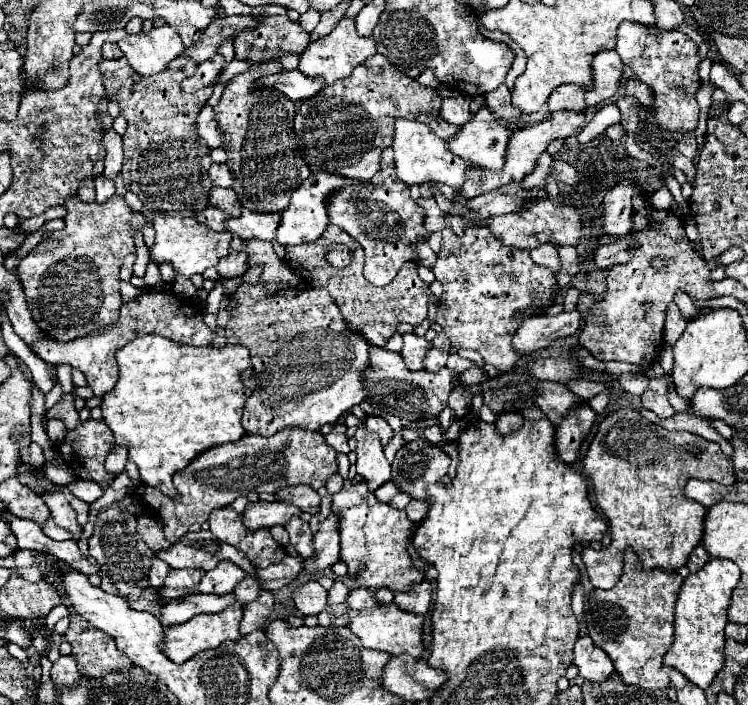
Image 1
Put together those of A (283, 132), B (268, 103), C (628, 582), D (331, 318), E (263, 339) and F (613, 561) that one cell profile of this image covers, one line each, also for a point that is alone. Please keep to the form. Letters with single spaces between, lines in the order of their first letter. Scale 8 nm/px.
A B
C
D E
F

